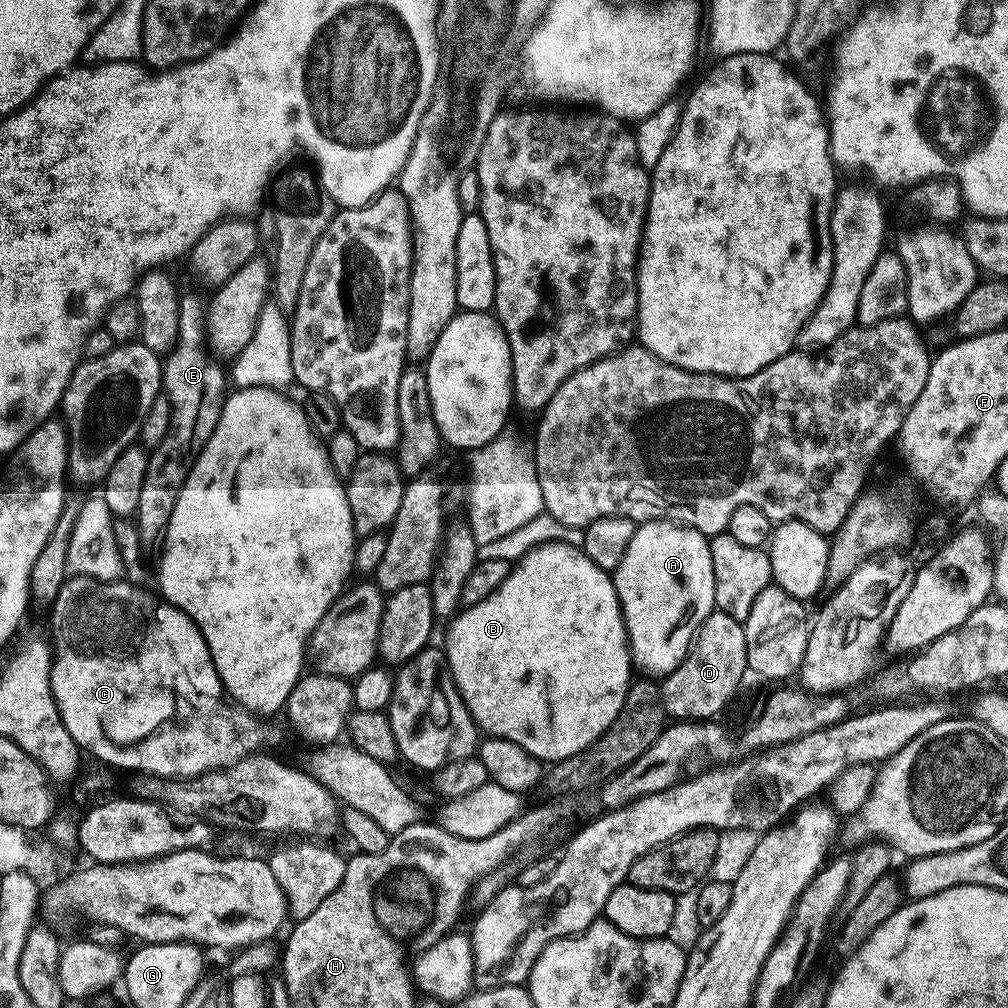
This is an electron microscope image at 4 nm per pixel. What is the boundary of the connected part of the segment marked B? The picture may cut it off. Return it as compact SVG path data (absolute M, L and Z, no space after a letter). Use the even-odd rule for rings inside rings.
M547 542L533 547L513 567L507 582L499 591L491 595L486 602L478 603L473 608L464 608L451 621L450 627L452 629L448 632L448 644L446 643L446 663L477 729L488 736L501 736L504 740L522 746L522 750L526 750L541 762L565 760L578 754L583 748L589 748L612 725L624 708L628 685L634 679L634 661L628 647L628 632L624 629L624 614L620 610L620 600L616 597L613 577L603 568L590 562L579 547L561 542Z

